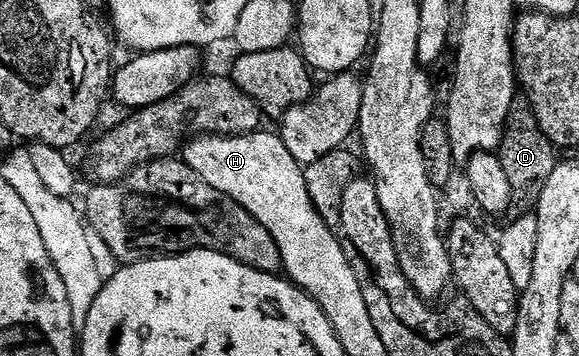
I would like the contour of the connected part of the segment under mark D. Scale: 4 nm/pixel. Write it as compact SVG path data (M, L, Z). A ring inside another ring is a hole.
M517 99L510 104L509 115L506 117L506 127L502 143L499 144L497 156L510 181L512 206L522 212L530 212L540 193L544 190L549 177L559 162L556 146L548 136L541 131L539 121L531 110L531 103L526 99Z

